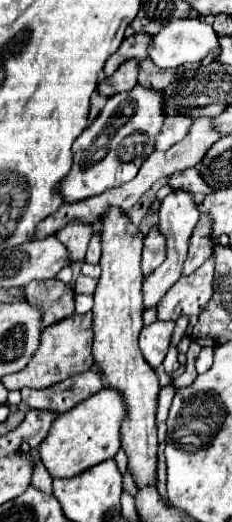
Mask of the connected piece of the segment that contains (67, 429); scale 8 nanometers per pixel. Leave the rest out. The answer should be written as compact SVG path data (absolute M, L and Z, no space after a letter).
M111 386L101 388L97 394L89 396L79 406L63 412L55 420L47 438L39 446L41 462L45 464L45 468L49 470L51 476L71 478L107 458L113 458L117 454L117 450L121 448L119 430L121 430L125 416L127 416L127 404L125 404L123 396Z

